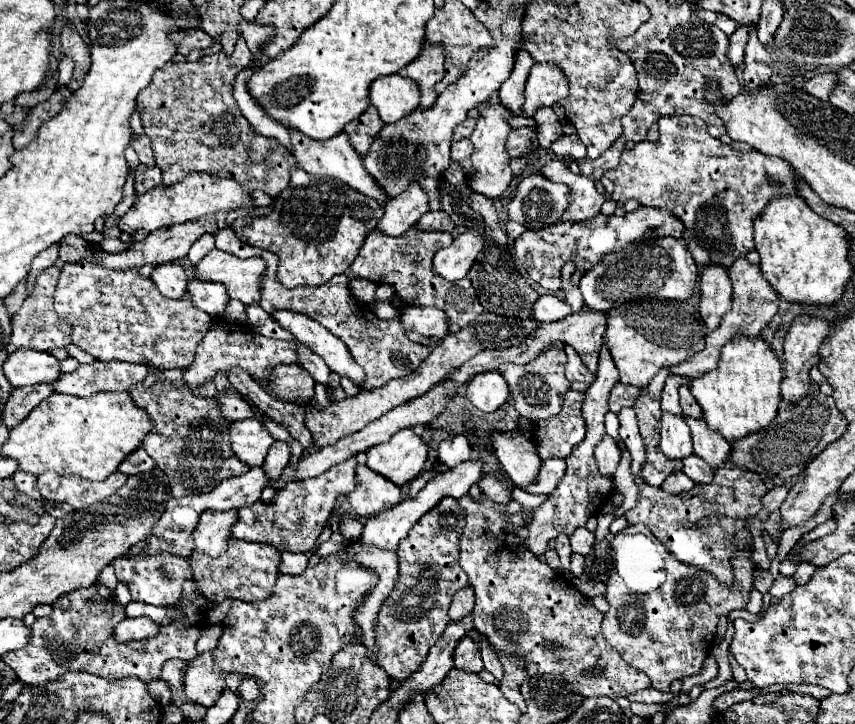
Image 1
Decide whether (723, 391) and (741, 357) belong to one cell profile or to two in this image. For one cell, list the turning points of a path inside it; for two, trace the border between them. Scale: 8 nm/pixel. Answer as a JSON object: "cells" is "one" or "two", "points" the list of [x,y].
{"cells":"one","points":[[724,369]]}

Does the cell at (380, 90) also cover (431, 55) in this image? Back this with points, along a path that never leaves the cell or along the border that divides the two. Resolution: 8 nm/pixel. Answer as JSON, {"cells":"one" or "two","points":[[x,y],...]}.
{"cells":"two","points":[[398,73],[400,74],[400,76],[403,76],[404,78],[411,78],[412,80],[415,80],[418,83],[418,86],[421,90],[419,107]]}

